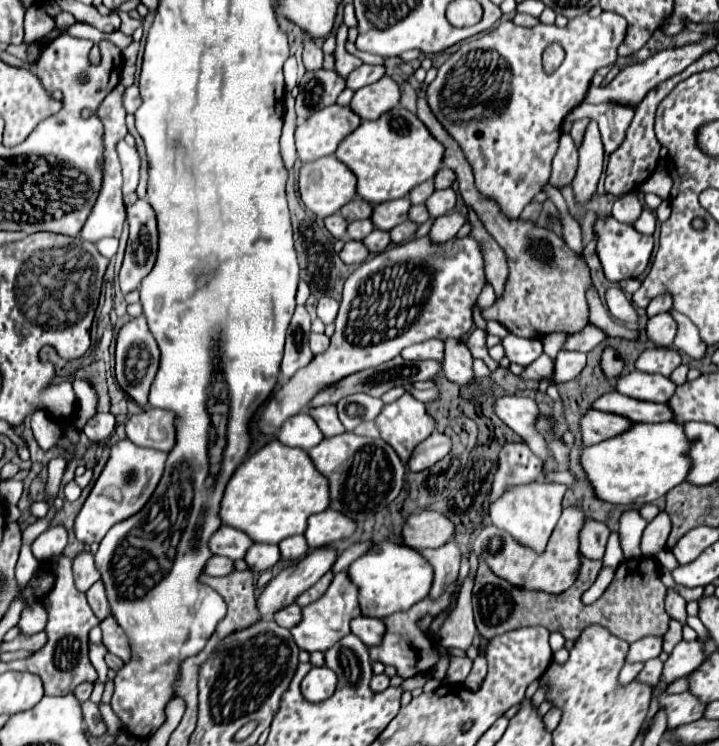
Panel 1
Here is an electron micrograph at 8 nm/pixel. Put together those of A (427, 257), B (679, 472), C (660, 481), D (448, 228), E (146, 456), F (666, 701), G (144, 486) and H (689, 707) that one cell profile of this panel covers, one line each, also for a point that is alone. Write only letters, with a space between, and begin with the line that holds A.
A
B C
D
E G
F H

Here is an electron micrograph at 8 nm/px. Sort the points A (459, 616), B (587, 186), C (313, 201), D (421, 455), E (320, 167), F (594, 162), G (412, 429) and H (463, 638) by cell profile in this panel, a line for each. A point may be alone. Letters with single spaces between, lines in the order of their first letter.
A H
B F
C E
D
G

